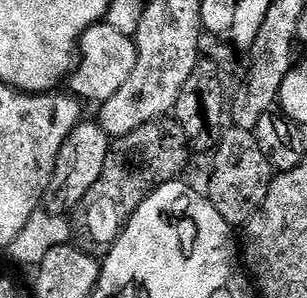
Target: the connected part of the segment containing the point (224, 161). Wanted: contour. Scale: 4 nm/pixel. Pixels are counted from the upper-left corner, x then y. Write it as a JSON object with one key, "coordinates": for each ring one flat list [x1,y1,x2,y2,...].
{"coordinates":[[234,126,224,127,219,143,213,149,214,156,215,165,211,168,211,181,205,187,205,195,227,224,245,226,263,207,265,194,269,194,273,179,269,158,261,154,254,132]]}

